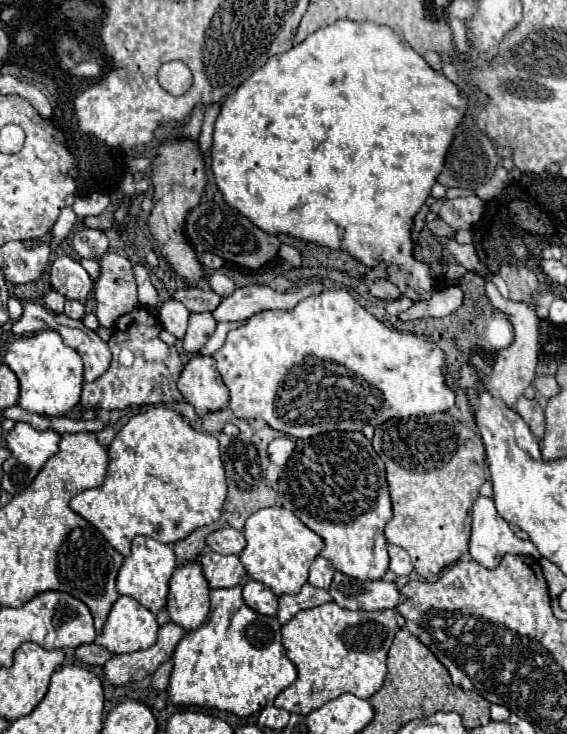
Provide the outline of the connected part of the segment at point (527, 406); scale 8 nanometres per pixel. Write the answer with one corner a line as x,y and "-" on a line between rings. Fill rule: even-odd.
522,397
516,405
514,405
514,411
528,423
530,431
538,437
538,441
544,437
544,411
542,407
538,405
536,399
526,399

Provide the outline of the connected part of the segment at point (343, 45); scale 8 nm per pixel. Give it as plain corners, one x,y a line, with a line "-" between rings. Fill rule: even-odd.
336,21
328,27
322,27
308,35
300,45
292,47
290,51
282,55
274,55
268,59
264,67
254,71
238,89
236,93
228,95
222,103
220,115
216,119
212,143
212,173
214,181
224,197
224,201
246,215
256,227
270,235
288,233
292,237
312,241
330,249
346,249
352,257
360,259
366,267
374,267
380,263
380,259
388,265
388,275
394,285
400,287
400,291
414,299
428,299
432,293
438,291
430,267
426,263
414,261
412,251
414,243
410,239
410,225
418,209
426,203
430,195
430,187
434,185
436,177
440,175
444,167
444,155
452,143
454,129
460,123
462,115
466,111
466,99
460,95
458,85
450,83
442,73
434,71
424,57
420,57
406,41
402,41
392,29
384,25
376,25
370,21
356,23
356,21

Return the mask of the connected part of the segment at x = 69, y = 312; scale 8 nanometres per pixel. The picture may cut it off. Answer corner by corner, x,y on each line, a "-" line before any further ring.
66,301
66,307
64,307
64,315
70,317
70,319
80,319
84,317
84,305
82,301

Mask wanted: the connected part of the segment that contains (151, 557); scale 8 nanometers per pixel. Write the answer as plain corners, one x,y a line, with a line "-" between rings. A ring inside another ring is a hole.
136,537
132,541
132,553
124,559
118,579
116,579
116,589
120,595
134,597
140,605
144,605
150,613
158,613
166,605
168,597
168,581
176,569
176,555
170,545
158,543
152,537

